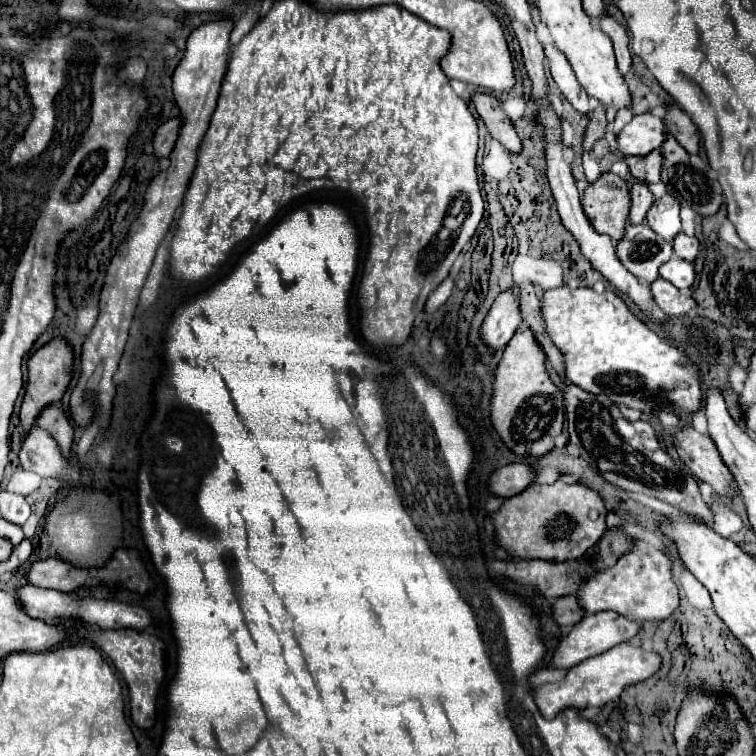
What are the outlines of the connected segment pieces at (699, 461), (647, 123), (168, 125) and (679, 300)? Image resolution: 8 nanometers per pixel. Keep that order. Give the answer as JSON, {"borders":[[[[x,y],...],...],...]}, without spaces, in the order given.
{"borders":[[[[683,428],[675,434],[675,446],[681,460],[701,482],[709,484],[721,498],[735,498],[735,478],[709,436],[699,434],[695,428]]],[[[639,114],[633,116],[633,120],[617,136],[617,144],[623,154],[633,156],[659,150],[665,138],[667,138],[667,128],[661,118],[655,118],[653,114]]],[[[171,118],[167,122],[163,122],[157,132],[155,132],[155,138],[153,138],[153,148],[155,148],[155,154],[159,158],[165,158],[171,154],[177,138],[179,138],[179,130],[181,130],[183,122],[181,118]]],[[[657,278],[651,284],[651,294],[655,304],[667,314],[667,316],[685,316],[689,314],[693,308],[697,308],[695,300],[681,294],[673,284],[669,284],[663,278]]]]}

